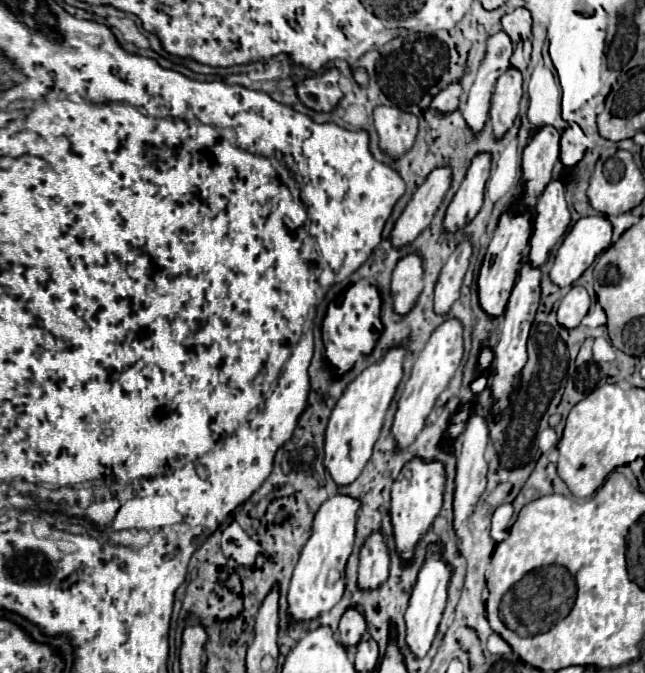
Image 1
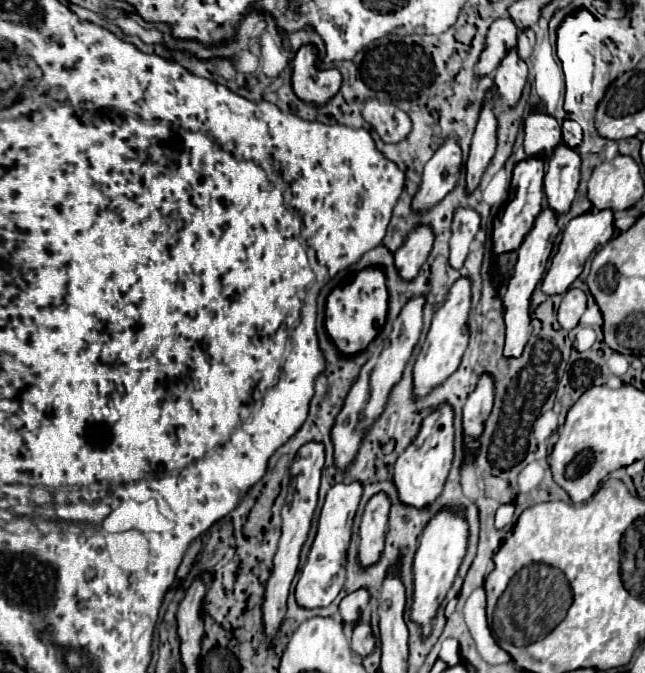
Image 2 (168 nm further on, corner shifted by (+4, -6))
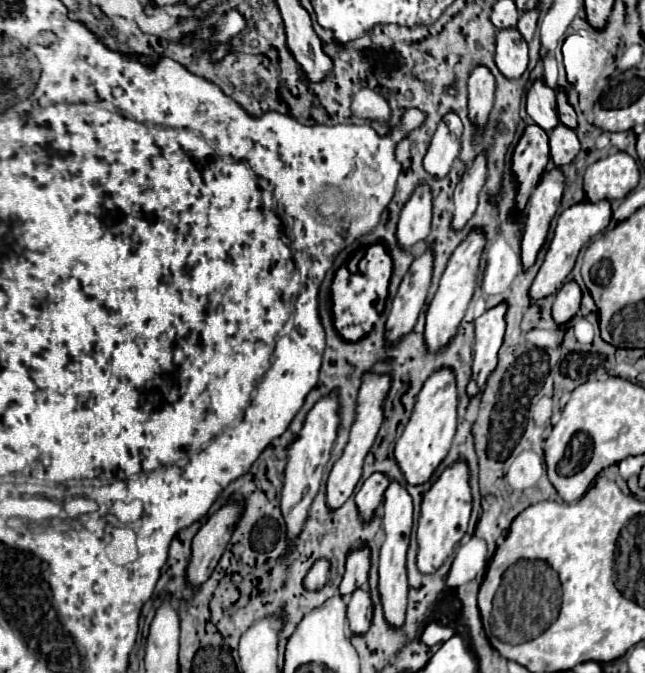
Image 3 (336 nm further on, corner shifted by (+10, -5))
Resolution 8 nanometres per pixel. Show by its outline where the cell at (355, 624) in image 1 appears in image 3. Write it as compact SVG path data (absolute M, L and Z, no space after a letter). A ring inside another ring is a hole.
M366 547L356 549L348 555L346 561L346 573L340 583L340 595L352 595L358 587L362 587L368 581L368 569L370 569L370 551Z

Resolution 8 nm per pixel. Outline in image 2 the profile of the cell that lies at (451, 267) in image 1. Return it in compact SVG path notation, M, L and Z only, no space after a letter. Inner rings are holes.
M458 206L452 218L452 238L450 238L450 264L460 268L466 260L468 246L480 228L480 214L472 208Z

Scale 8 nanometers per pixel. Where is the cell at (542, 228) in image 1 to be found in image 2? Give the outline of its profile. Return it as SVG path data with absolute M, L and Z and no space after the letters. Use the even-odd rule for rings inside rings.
M558 144L550 158L546 160L544 190L548 196L548 206L556 208L558 214L570 210L576 188L580 180L580 154L576 148Z

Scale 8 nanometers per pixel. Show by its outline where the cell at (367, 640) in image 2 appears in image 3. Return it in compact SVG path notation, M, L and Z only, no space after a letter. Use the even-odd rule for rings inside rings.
M356 589L348 601L348 623L354 635L364 635L372 621L372 601L370 593L364 589Z

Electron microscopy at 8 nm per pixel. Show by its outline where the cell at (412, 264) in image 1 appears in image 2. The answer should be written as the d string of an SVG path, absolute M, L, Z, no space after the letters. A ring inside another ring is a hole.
M428 224L416 226L404 240L404 244L396 250L396 268L400 268L400 276L412 278L420 270L420 264L428 258L428 252L434 244L434 232Z

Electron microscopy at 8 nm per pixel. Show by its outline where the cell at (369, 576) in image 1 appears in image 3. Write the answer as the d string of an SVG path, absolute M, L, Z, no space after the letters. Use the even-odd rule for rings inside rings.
M372 473L362 489L356 493L356 505L358 505L358 511L362 515L362 519L368 523L376 517L376 509L382 505L382 495L386 491L386 487L390 485L390 479L382 473Z

